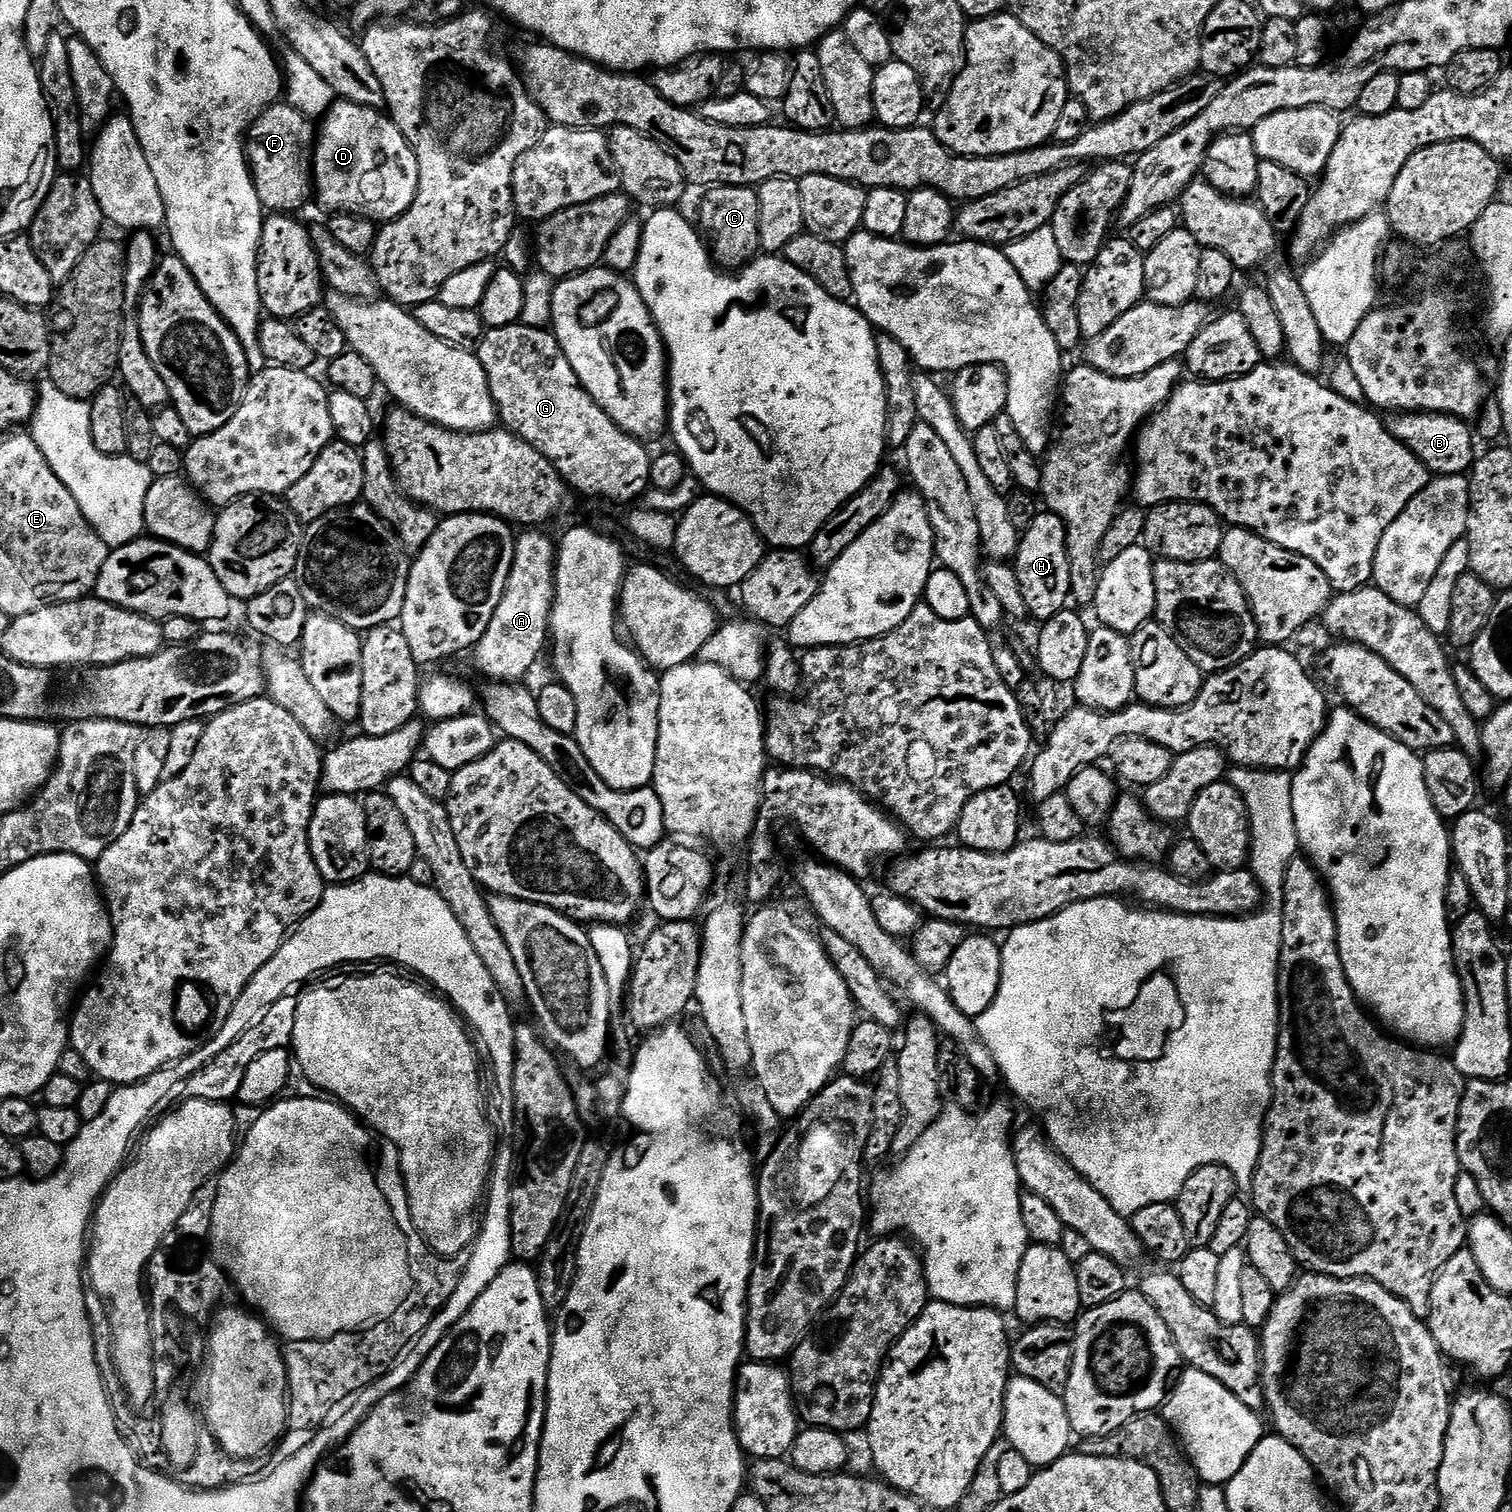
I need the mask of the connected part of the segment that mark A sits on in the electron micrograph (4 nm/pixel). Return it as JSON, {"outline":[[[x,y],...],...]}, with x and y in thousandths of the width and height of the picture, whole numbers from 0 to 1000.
{"outline":[[[347,351],[341,355],[340,374],[335,385],[335,393],[321,414],[321,419],[315,426],[315,437],[323,444],[323,448],[331,451],[344,451],[354,439],[357,433],[360,433],[365,415],[365,401],[368,395],[368,366],[366,357],[359,354],[357,351]]]}

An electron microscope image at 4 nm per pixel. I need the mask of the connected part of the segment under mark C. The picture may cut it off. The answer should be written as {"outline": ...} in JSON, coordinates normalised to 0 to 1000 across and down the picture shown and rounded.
{"outline":[[[478,122],[468,125],[465,129],[466,133],[463,135],[464,149],[462,148],[462,150],[467,154],[472,173],[477,178],[489,179],[493,175],[501,171],[503,167],[503,157],[501,156],[501,128],[500,124]]]}

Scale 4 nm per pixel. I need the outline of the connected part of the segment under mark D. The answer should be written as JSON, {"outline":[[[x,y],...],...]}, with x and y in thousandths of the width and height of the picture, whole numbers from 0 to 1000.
{"outline":[[[223,65],[211,80],[205,101],[205,116],[208,120],[208,132],[209,130],[210,134],[217,142],[232,140],[234,143],[256,147],[267,143],[276,128],[276,104],[266,86],[263,86],[263,83],[253,73],[237,70],[231,66]]]}

